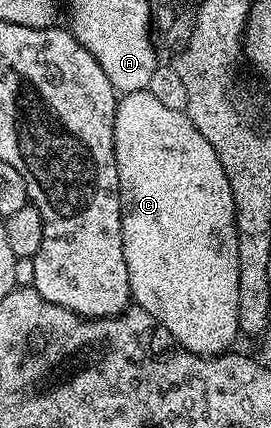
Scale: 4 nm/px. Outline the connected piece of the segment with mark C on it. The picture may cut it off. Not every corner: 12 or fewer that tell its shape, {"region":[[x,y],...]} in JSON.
{"region":[[116,103],[131,299],[187,352],[240,335],[233,190],[186,111]]}

